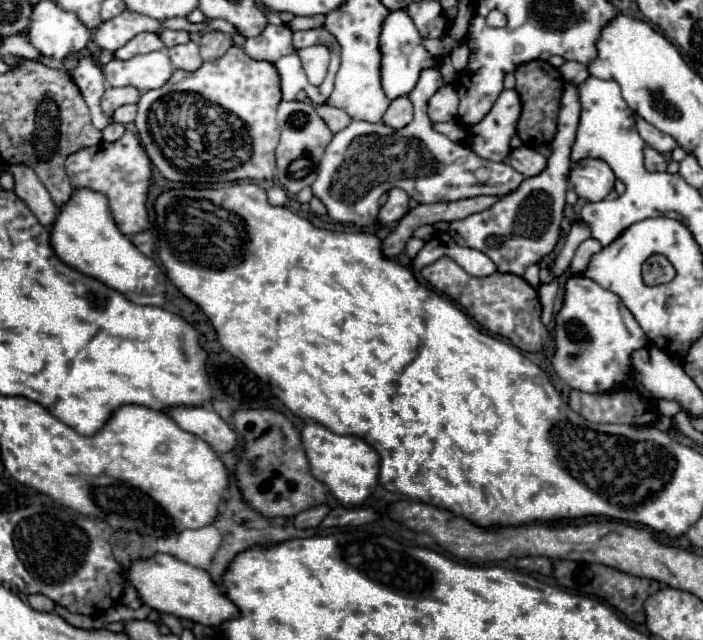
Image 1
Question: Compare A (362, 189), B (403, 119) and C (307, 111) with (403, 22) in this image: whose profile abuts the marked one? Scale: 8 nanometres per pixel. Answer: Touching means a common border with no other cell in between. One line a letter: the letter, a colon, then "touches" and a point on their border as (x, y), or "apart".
A: touches (419, 76)
B: touches (399, 96)
C: apart

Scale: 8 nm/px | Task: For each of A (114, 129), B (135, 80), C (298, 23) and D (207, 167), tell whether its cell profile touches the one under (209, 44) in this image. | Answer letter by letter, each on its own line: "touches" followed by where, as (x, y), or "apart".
A: apart
B: apart
C: apart
D: touches (220, 57)

